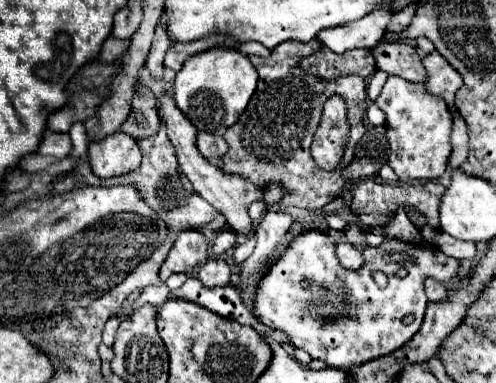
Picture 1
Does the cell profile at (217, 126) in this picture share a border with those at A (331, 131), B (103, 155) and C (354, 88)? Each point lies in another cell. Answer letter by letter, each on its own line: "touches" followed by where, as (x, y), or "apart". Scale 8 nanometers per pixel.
A: apart
B: apart
C: touches (251, 96)

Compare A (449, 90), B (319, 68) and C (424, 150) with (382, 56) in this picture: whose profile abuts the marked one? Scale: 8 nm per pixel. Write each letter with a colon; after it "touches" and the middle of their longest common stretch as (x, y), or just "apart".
A: touches (424, 68)
B: touches (373, 58)
C: touches (406, 79)

